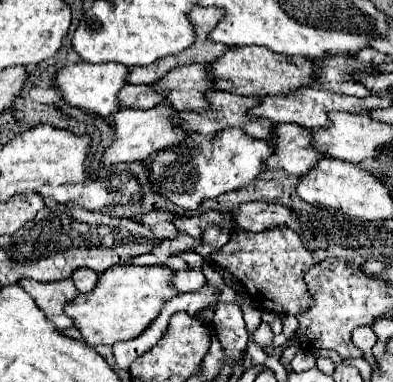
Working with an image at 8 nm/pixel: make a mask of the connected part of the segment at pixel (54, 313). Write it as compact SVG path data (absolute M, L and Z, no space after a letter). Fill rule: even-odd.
M20 279L18 283L26 293L32 295L36 305L44 311L46 319L56 325L56 329L66 329L74 325L62 313L66 301L72 301L72 297L78 295L70 279L60 279L60 281L50 281L50 283L40 283L34 279Z

